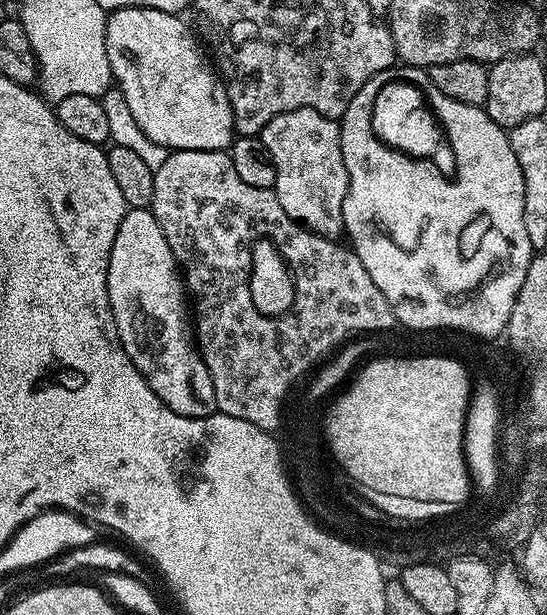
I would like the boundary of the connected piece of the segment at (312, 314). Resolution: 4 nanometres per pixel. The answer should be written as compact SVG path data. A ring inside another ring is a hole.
M173 150L170 151L169 157L163 166L159 167L157 172L153 173L155 178L155 198L153 199L153 207L151 209L153 216L159 222L159 226L163 230L163 238L167 238L167 246L171 246L171 254L177 259L178 269L183 273L183 284L191 296L191 308L197 311L197 324L195 323L195 343L201 353L203 362L207 366L207 370L211 374L211 382L215 386L215 402L217 403L217 412L223 416L231 418L243 418L243 422L251 422L255 426L266 430L273 430L273 427L280 425L283 420L283 405L281 399L289 392L289 387L304 374L308 373L314 366L320 365L338 346L346 343L354 334L369 334L365 332L381 332L384 328L394 327L395 319L391 306L387 302L387 298L383 298L383 294L379 294L379 286L375 286L375 282L371 282L371 274L367 274L367 270L363 270L363 262L359 262L359 258L355 255L352 248L344 243L338 242L336 239L327 236L317 236L308 228L302 228L301 225L295 223L287 214L287 210L283 210L283 206L279 206L279 198L276 191L271 188L260 188L259 186L250 186L249 183L243 182L243 178L239 178L239 174L235 171L235 166L231 166L231 158L228 151L208 152L207 150ZM279 240L281 250L281 266L285 270L287 282L289 282L289 290L291 290L291 298L289 304L283 310L277 312L265 312L265 318L257 318L251 302L249 302L249 294L247 288L251 288L251 272L249 272L249 260L255 266L255 248L259 244L275 244Z

